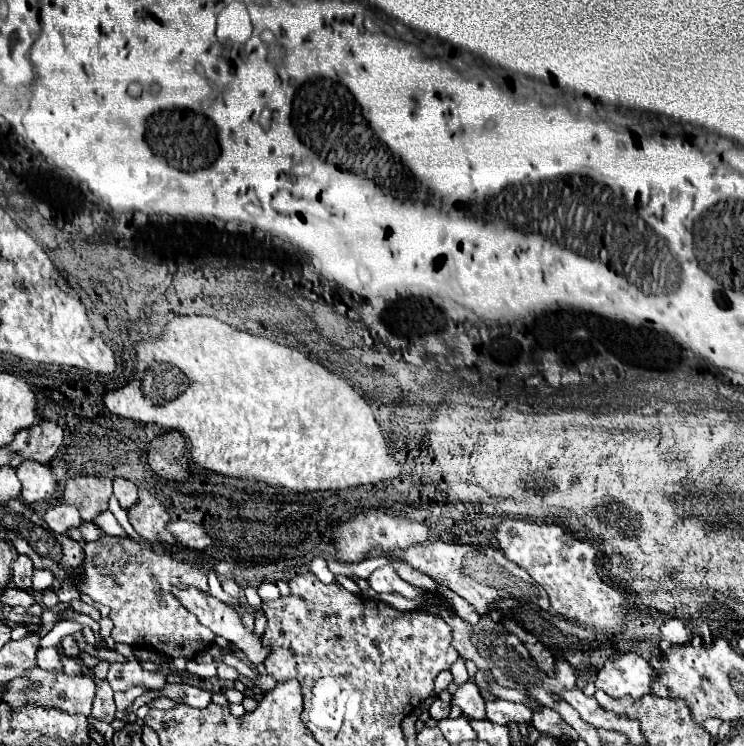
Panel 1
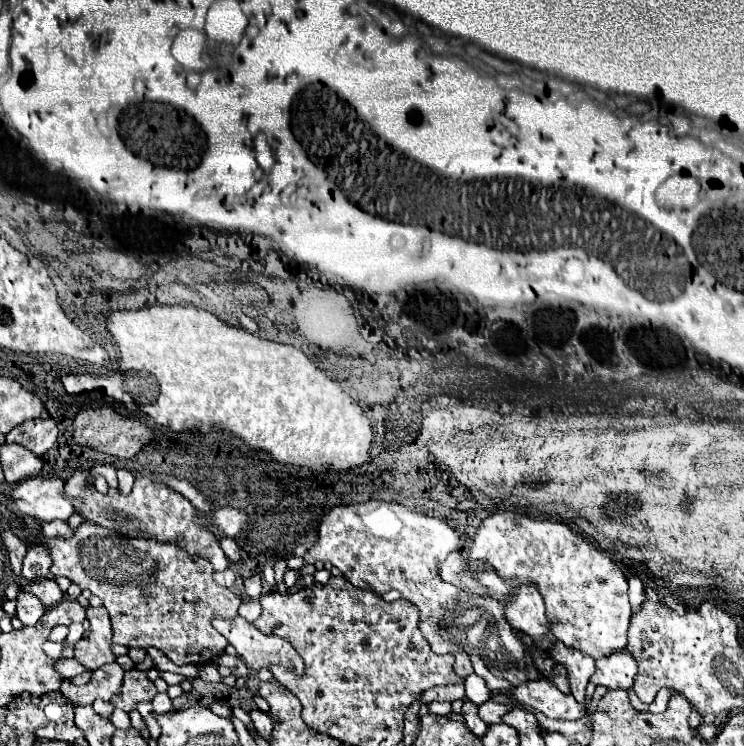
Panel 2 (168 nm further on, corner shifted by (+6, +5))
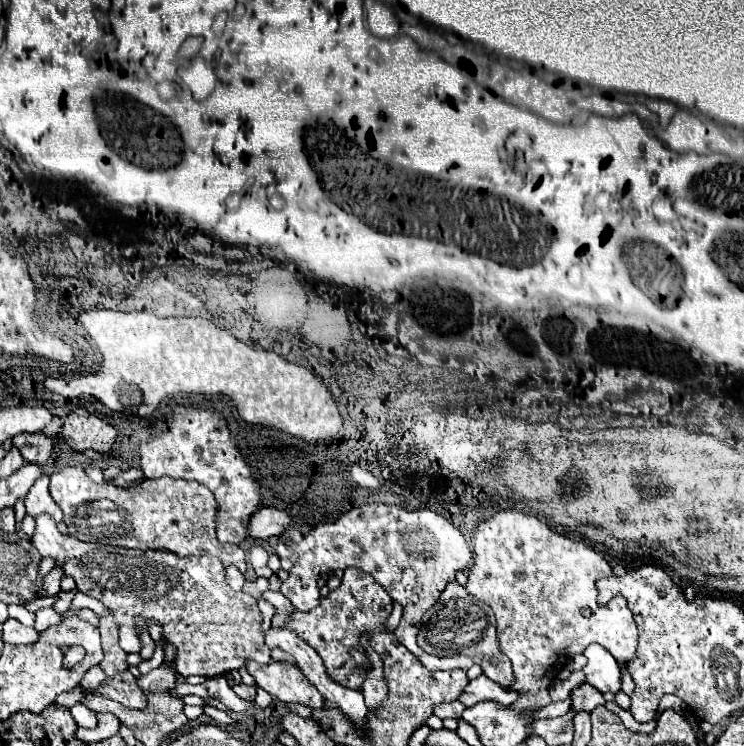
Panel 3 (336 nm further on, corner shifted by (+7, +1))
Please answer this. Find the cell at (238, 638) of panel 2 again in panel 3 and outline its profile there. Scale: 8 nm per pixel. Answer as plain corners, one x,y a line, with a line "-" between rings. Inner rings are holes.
271,659
269,665
251,661
247,663
247,671
253,675
259,687
283,703
303,703
311,709
323,707
323,695
319,695
319,691
307,683
307,677
303,671
299,671
299,665
291,661

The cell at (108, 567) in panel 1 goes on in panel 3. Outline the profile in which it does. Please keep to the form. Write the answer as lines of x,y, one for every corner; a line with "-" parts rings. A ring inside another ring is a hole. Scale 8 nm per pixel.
39,515
35,521
37,527
35,535
31,537
35,549
41,553
41,557
55,559
55,567
63,569
65,575
75,579
77,591
101,601
105,607
113,611
115,623
119,625
119,645
123,647
123,651
139,653
141,639
137,635
135,621
143,617
145,621
155,619
161,623
167,643
177,647
175,667
177,673
183,677
203,675
209,679
239,669
241,665
245,665
247,659
253,659
257,663
271,661
271,651
263,643
263,633
259,631
261,613
257,609
257,601
243,591
233,591
225,583
223,565
219,559
211,555
179,557
171,555
171,551
141,551
127,547
111,547
103,543
85,543
75,539
73,535
61,535
55,521
49,515

